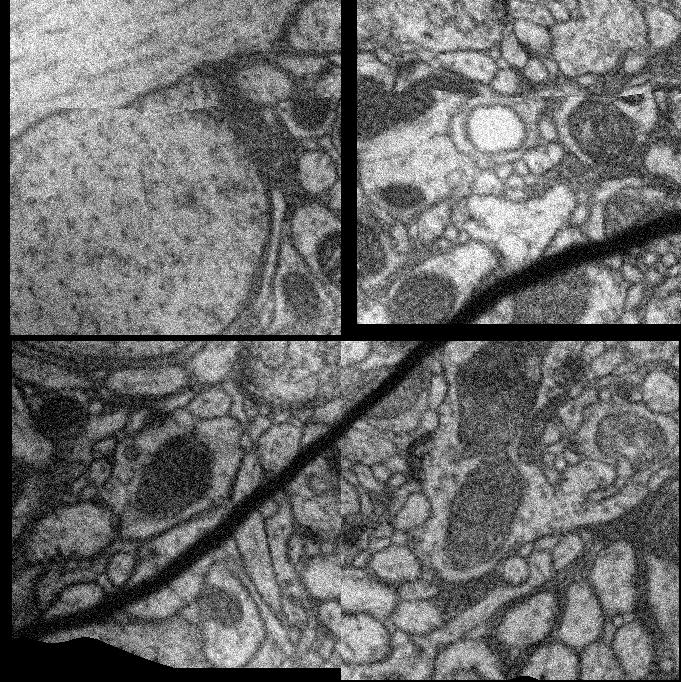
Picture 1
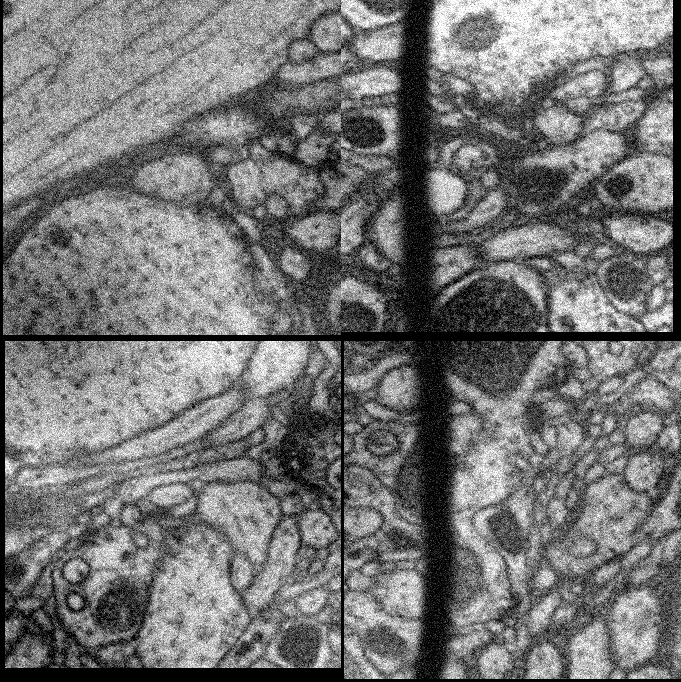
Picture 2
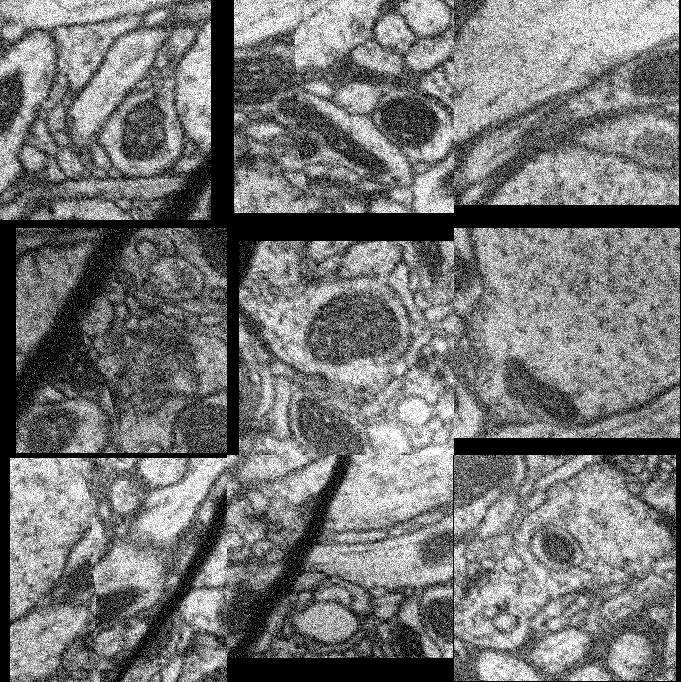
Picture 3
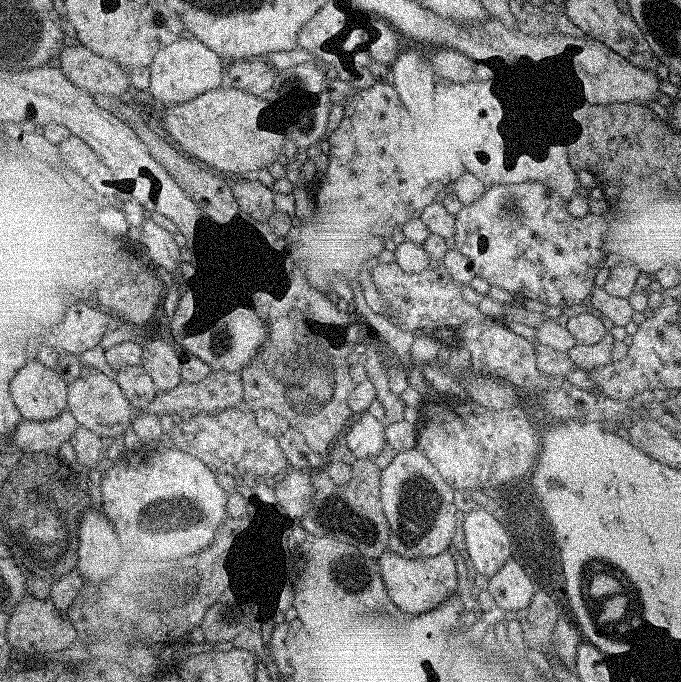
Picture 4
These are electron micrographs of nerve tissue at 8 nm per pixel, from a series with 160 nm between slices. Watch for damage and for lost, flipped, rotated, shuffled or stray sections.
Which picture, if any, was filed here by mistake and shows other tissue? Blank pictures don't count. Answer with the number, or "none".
4

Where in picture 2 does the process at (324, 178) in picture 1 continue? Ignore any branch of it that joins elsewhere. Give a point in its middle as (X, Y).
(315, 232)

